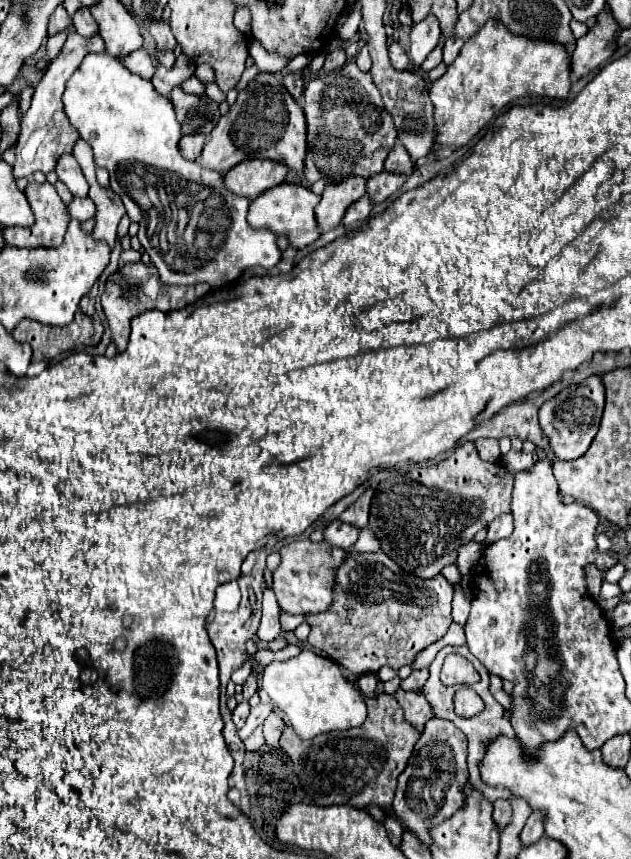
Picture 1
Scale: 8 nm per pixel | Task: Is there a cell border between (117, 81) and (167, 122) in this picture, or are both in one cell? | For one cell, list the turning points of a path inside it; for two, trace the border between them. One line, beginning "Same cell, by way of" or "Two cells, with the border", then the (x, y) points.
Same cell, by way of (143, 102)

